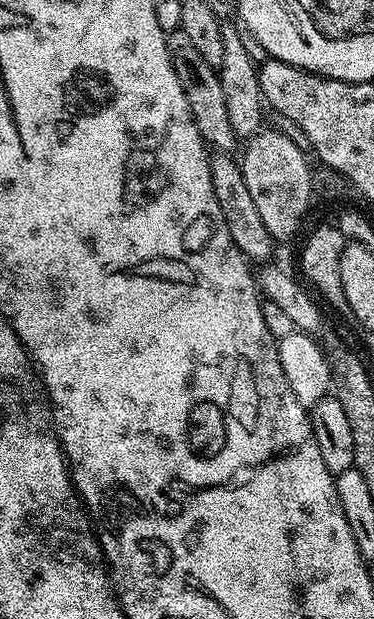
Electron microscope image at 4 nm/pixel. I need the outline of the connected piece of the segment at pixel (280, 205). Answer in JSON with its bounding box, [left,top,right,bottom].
[239,128,314,243]

